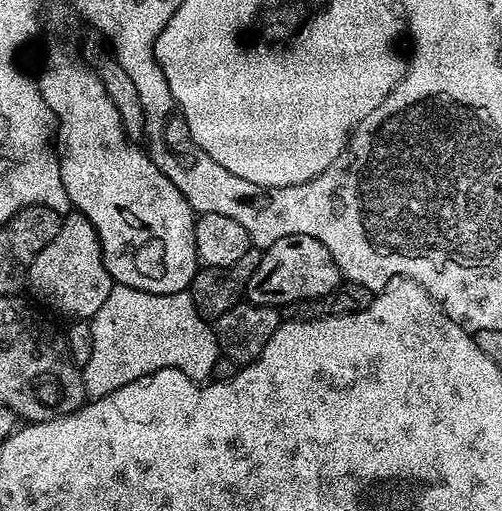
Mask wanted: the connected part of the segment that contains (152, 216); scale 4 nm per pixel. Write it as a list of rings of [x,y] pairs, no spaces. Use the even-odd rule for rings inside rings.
[[[59,57],[48,70],[48,75],[44,75],[44,95],[48,95],[48,103],[56,107],[56,119],[64,119],[64,127],[56,127],[55,136],[56,151],[66,153],[62,185],[66,185],[72,207],[79,214],[85,215],[90,225],[94,225],[100,238],[104,264],[112,280],[122,287],[133,287],[159,295],[188,291],[198,270],[194,241],[197,212],[192,210],[184,194],[176,188],[176,183],[170,181],[170,177],[158,169],[158,165],[154,165],[147,150],[140,148],[139,151],[136,143],[120,137],[116,111],[112,111],[112,103],[104,99],[100,83],[96,83],[88,71]]]

